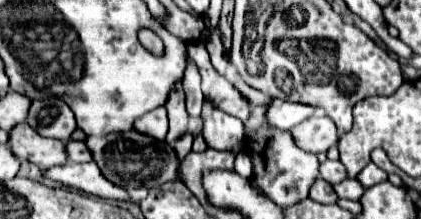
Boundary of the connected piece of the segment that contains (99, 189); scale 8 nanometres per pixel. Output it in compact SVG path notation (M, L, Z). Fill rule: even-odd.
M89 162L89 164L65 164L65 166L57 166L53 170L47 170L45 172L47 178L51 180L57 180L69 188L77 188L85 194L93 194L93 196L99 196L99 198L105 198L105 200L117 200L117 202L137 202L133 200L125 188L109 182L99 166L95 162Z

